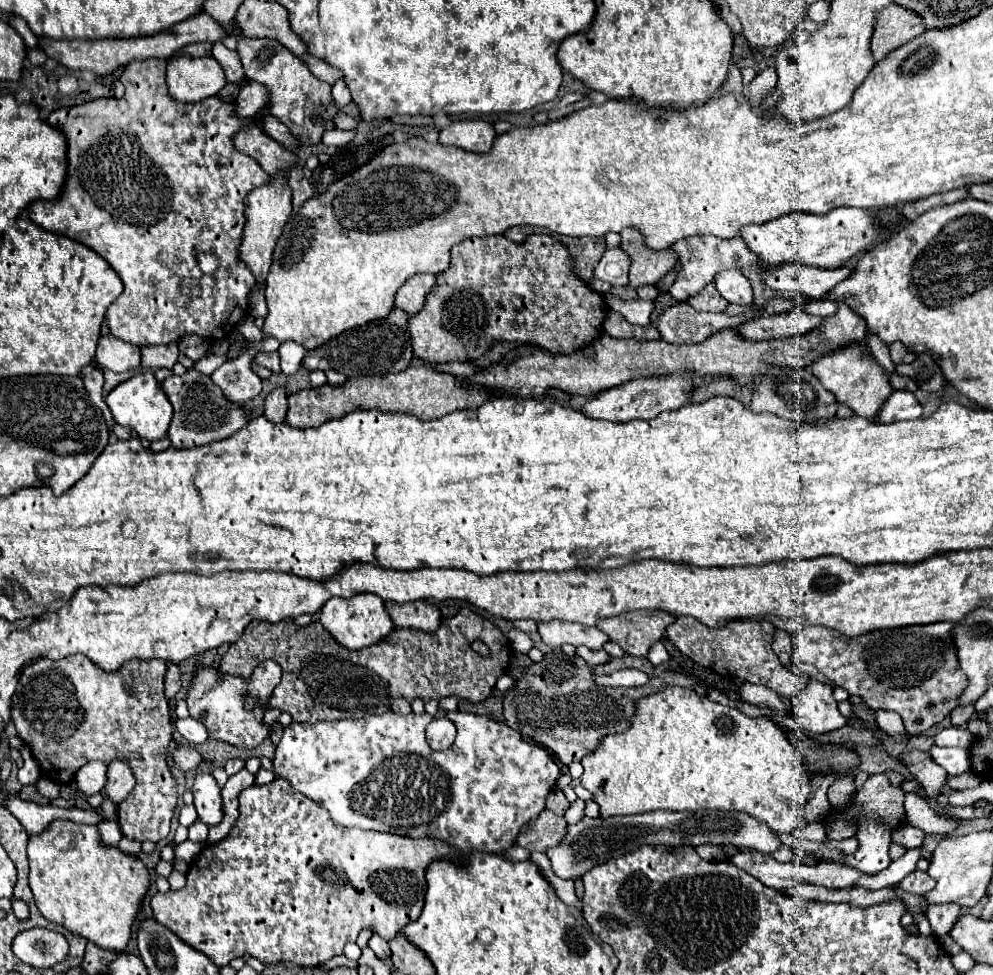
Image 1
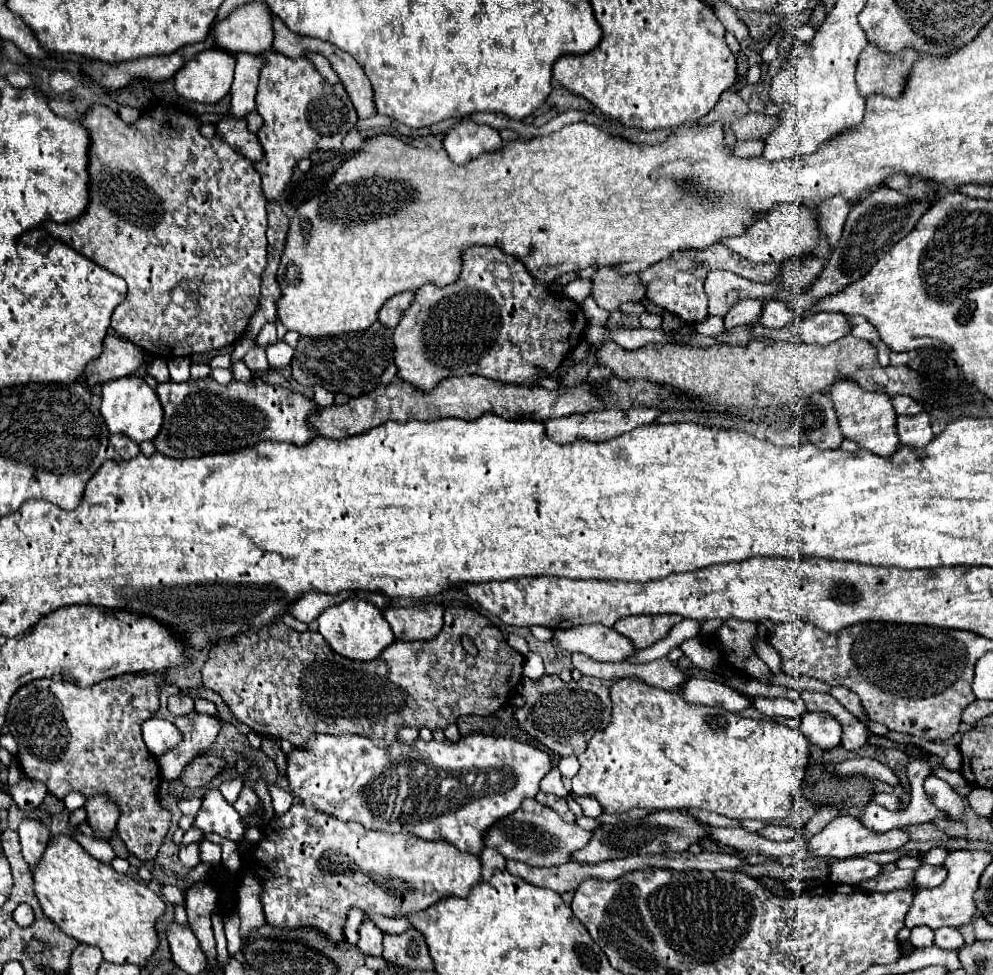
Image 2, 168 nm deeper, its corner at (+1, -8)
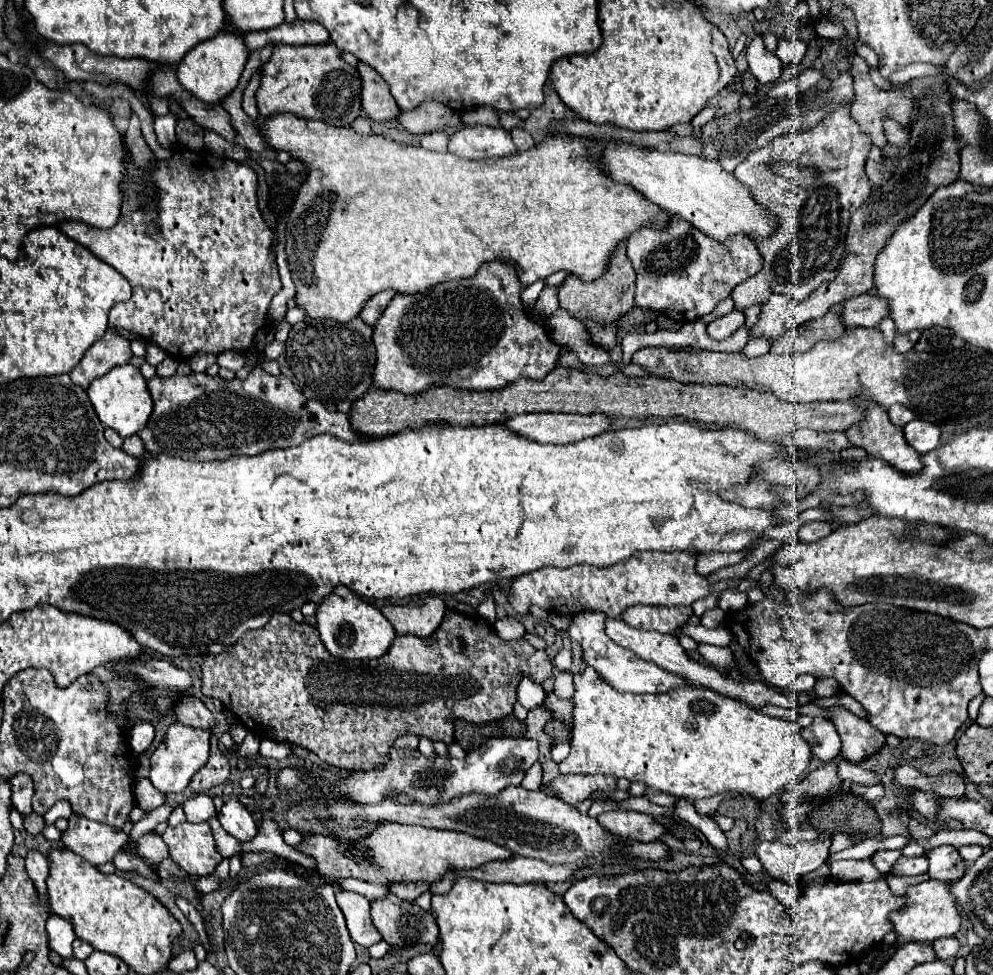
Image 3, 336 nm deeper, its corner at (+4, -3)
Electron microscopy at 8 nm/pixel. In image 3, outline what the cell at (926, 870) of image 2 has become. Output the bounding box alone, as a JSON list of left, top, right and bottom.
[926,845,966,881]

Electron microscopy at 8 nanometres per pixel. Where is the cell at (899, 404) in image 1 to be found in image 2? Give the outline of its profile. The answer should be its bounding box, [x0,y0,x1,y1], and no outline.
[897,412,933,448]

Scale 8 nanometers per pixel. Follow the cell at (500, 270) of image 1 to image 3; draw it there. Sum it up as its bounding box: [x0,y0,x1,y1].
[374,261,560,395]

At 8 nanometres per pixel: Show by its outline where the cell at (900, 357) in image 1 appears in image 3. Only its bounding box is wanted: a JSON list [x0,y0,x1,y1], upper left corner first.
[894,331,920,353]

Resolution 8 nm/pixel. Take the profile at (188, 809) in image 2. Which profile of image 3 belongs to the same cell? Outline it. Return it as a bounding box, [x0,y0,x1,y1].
[182,793,216,823]

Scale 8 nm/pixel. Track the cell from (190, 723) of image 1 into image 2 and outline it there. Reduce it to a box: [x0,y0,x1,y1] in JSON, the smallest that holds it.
[143,716,181,756]

